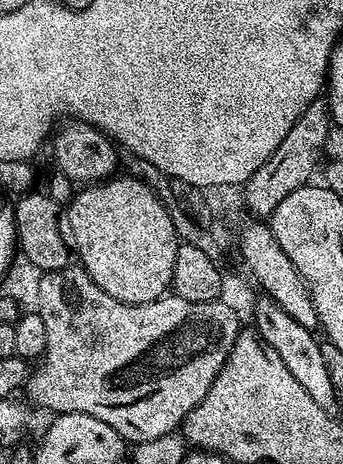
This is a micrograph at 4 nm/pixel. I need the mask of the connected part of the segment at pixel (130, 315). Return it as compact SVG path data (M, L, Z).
M80 266L43 273L34 308L46 325L46 350L28 377L27 399L40 408L49 408L52 414L90 414L90 418L106 422L132 446L171 436L183 425L190 410L206 398L242 331L241 317L220 299L190 302L165 294L154 302L123 304L118 298L110 298Z

